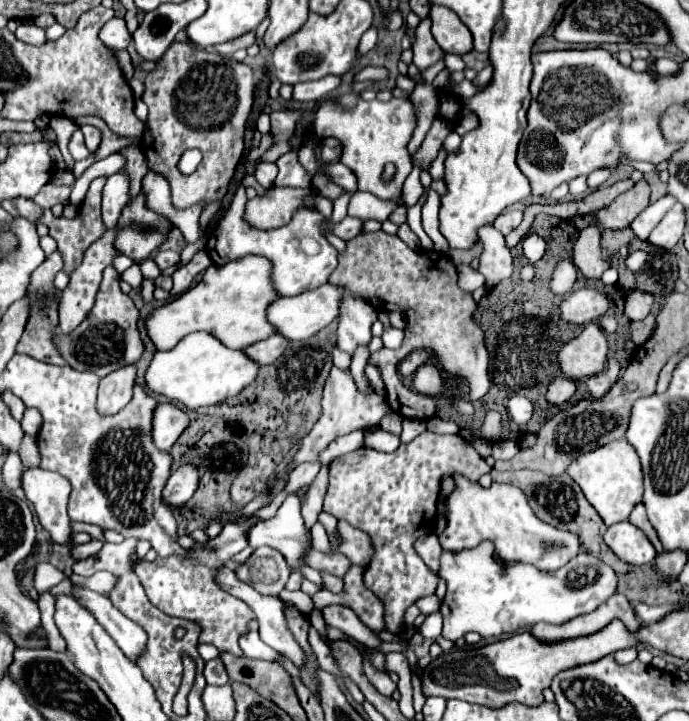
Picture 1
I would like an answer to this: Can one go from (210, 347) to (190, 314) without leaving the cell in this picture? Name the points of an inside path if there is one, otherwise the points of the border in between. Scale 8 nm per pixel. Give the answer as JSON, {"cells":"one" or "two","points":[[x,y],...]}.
{"cells":"two","points":[[157,351],[173,349],[186,335],[191,335],[196,331],[207,331],[215,335],[226,347],[244,350]]}

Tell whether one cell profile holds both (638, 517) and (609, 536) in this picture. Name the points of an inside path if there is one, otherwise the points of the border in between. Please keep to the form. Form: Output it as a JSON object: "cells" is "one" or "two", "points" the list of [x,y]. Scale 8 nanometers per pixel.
{"cells":"two","points":[[629,520],[646,533],[648,539],[650,539],[655,547],[657,555]]}

